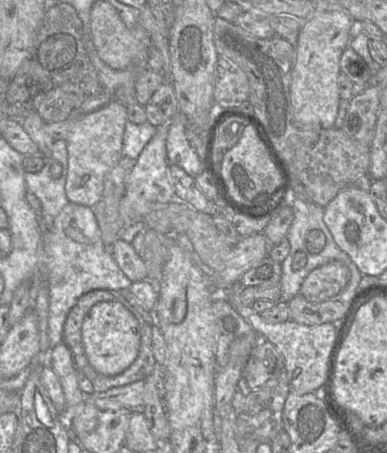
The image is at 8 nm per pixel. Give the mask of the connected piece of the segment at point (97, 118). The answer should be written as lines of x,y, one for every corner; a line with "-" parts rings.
115,100
74,121
66,138
68,164
65,193
68,202
92,207
101,200
106,175
123,157
123,135
127,122
126,107

